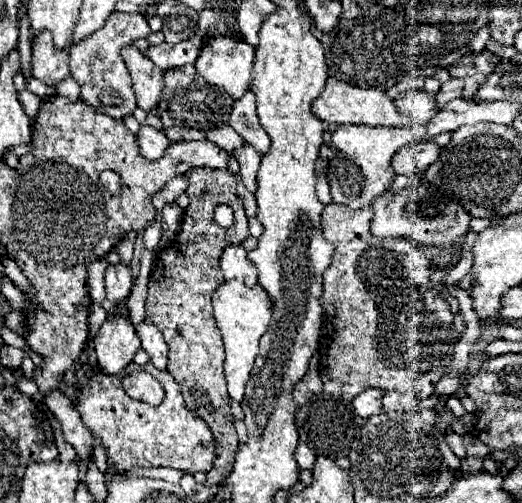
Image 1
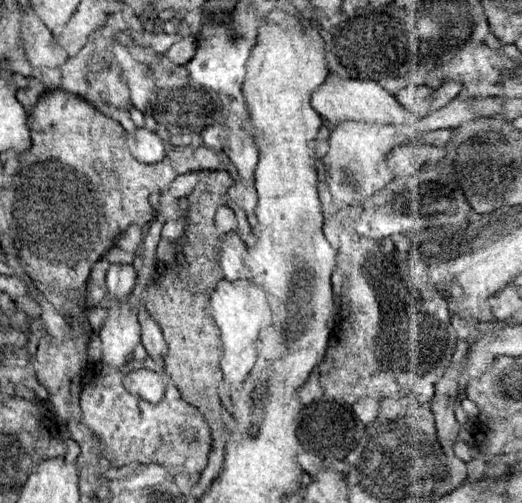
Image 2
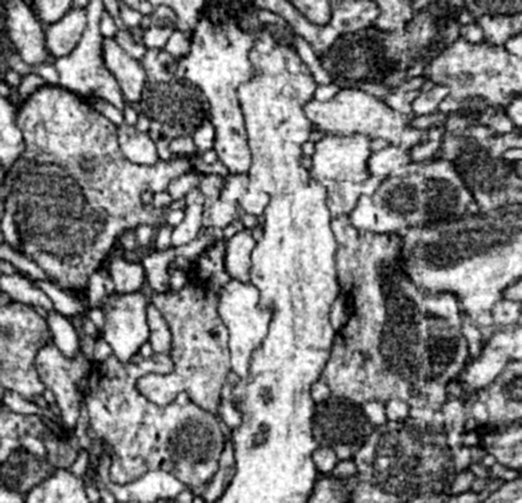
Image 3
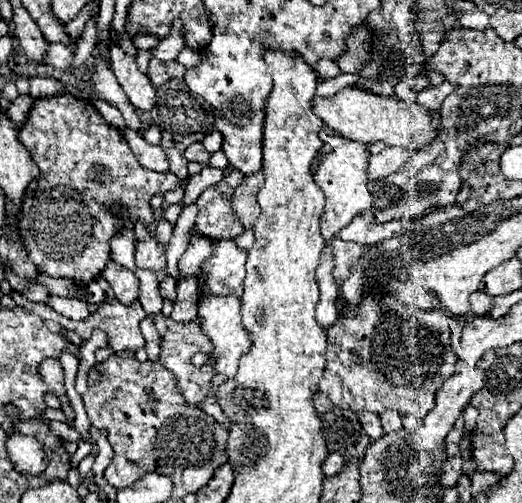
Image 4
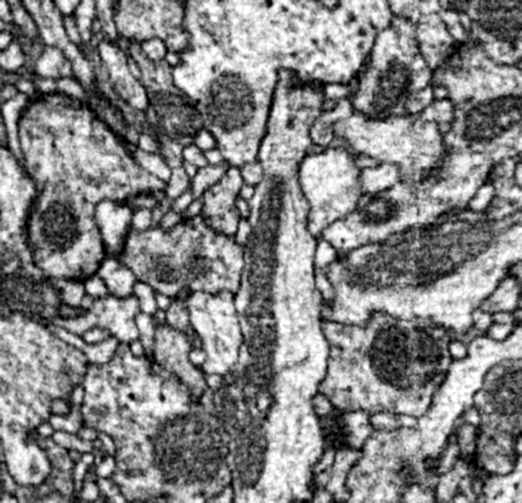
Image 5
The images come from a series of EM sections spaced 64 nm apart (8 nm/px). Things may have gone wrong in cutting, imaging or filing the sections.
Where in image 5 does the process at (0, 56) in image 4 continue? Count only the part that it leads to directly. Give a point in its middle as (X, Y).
(1, 41)

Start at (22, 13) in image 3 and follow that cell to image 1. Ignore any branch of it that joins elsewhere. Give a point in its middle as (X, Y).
(50, 65)

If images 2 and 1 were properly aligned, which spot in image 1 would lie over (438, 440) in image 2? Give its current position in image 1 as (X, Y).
(435, 437)

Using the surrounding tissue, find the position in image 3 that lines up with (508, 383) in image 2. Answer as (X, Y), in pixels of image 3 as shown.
(519, 386)

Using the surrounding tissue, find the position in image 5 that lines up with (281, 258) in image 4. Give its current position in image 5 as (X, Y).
(279, 256)

